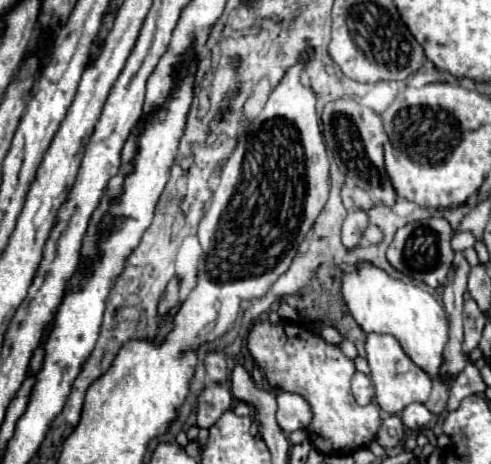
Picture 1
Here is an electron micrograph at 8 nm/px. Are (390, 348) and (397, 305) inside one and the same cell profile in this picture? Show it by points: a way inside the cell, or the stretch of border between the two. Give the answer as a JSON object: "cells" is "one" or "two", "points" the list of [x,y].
{"cells":"two","points":[[366,335],[374,332],[394,336],[399,340],[399,344],[407,353],[407,356],[433,379]]}

